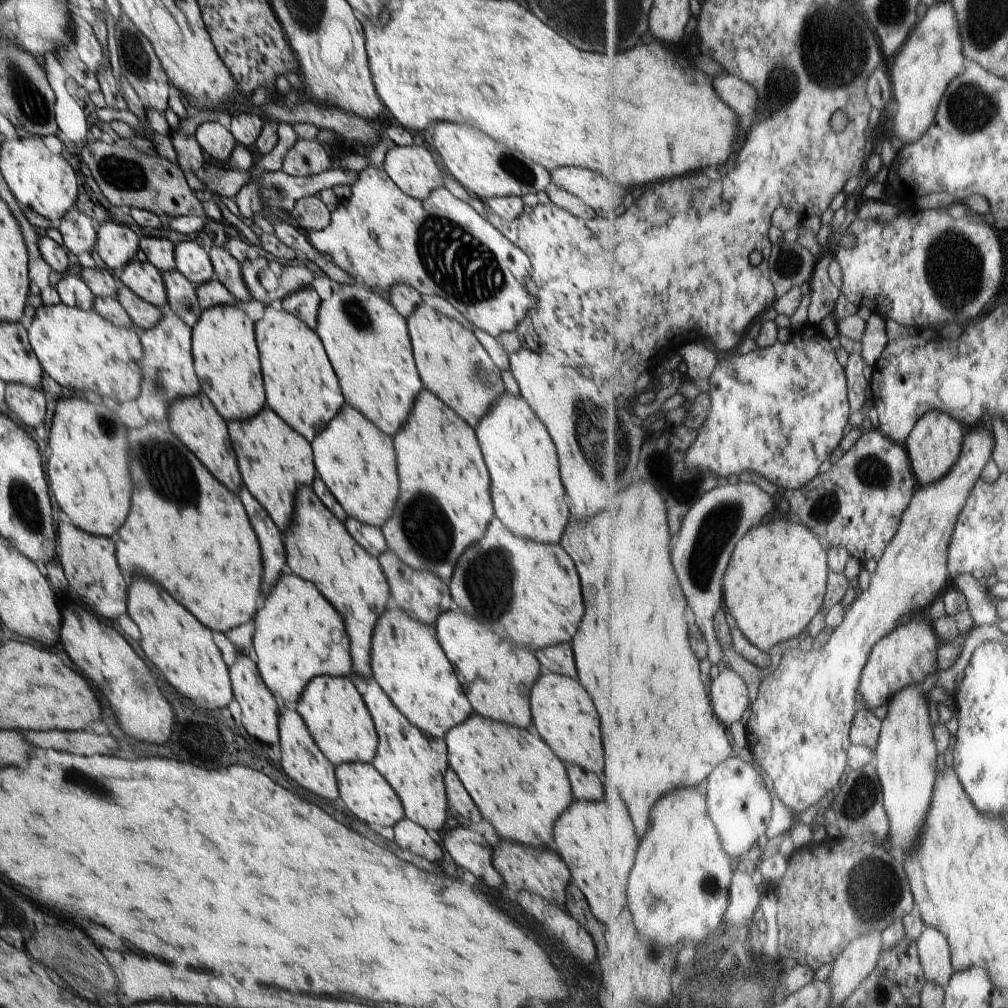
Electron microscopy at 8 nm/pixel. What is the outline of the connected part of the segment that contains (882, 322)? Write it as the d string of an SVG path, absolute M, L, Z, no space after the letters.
M873 313L869 318L868 334L862 341L862 354L869 364L875 366L889 347L887 319L882 314Z

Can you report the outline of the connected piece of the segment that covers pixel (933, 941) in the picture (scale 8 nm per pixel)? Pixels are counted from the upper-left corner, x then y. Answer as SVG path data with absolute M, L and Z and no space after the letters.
M929 926L919 940L919 950L928 980L947 990L956 974L950 938Z

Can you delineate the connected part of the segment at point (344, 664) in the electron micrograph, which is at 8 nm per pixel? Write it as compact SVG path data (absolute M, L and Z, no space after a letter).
M282 574L271 593L261 602L262 608L257 609L257 613L252 618L255 624L253 646L258 658L256 664L265 685L274 695L278 694L282 702L295 705L312 678L322 675L348 677L352 674L350 638L344 620L336 614L336 610L330 606L330 602L312 582L294 574Z

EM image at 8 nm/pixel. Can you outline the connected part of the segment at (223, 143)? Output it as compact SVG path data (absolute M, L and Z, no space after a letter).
M209 121L202 123L197 128L195 137L200 148L223 165L228 165L230 154L238 143L226 122Z

